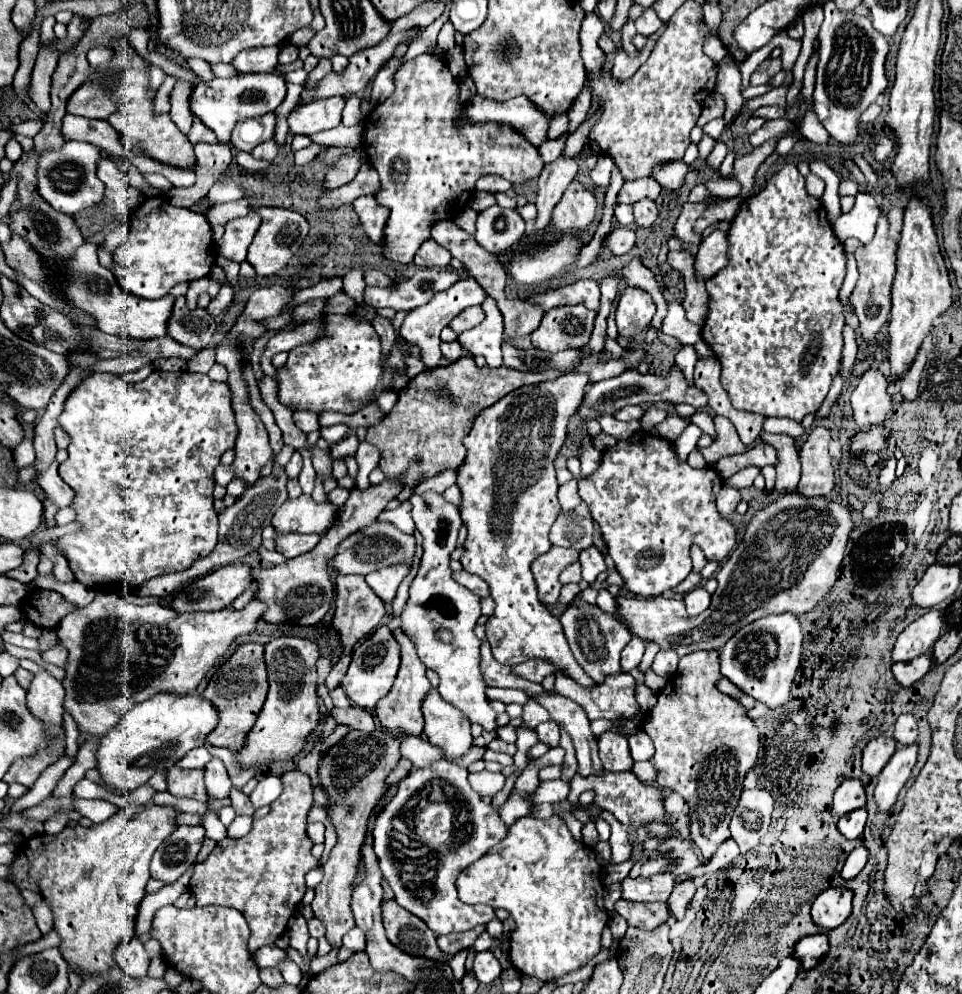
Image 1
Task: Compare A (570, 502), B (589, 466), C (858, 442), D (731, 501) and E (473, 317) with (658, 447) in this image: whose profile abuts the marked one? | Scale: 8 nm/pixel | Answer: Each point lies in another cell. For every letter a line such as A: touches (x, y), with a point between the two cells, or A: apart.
A: touches (578, 492)
B: touches (598, 465)
C: apart
D: touches (716, 506)
E: apart

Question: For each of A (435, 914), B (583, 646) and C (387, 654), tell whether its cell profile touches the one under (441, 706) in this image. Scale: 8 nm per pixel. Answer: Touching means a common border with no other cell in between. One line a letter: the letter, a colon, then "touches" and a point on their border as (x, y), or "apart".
A: touches (448, 761)
B: apart
C: apart

